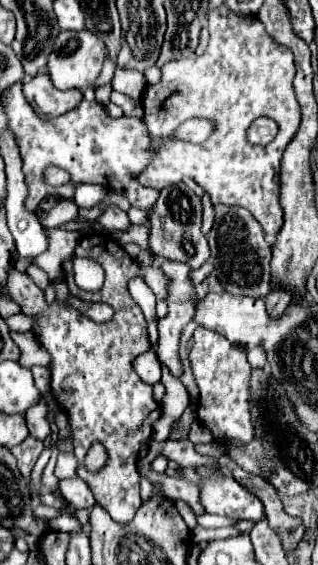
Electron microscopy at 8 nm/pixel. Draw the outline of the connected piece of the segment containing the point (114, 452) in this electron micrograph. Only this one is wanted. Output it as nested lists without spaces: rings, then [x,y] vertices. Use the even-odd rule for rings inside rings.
[[[103,233],[85,235],[77,245],[75,255],[99,261],[99,265],[105,269],[105,283],[97,293],[81,291],[73,283],[71,261],[67,261],[63,263],[63,273],[71,295],[85,301],[109,303],[115,309],[113,319],[107,323],[93,323],[75,309],[51,303],[43,311],[43,319],[35,319],[33,329],[37,333],[39,343],[51,353],[51,391],[55,393],[55,399],[61,405],[61,409],[67,411],[69,427],[73,429],[75,457],[79,461],[77,475],[89,485],[97,503],[103,505],[103,509],[107,509],[107,513],[115,521],[127,523],[135,517],[135,513],[141,507],[137,473],[141,451],[151,439],[153,425],[163,417],[159,403],[153,399],[151,385],[143,383],[131,365],[135,357],[151,351],[151,343],[147,335],[147,321],[143,317],[141,307],[131,299],[127,291],[127,281],[135,275],[143,275],[144,281],[156,298],[164,300],[167,297],[169,279],[161,268],[141,267],[139,263],[135,263],[121,249],[121,245],[117,245],[111,237],[105,237]],[[93,441],[103,443],[109,453],[107,465],[95,475],[83,469],[85,453]]]

